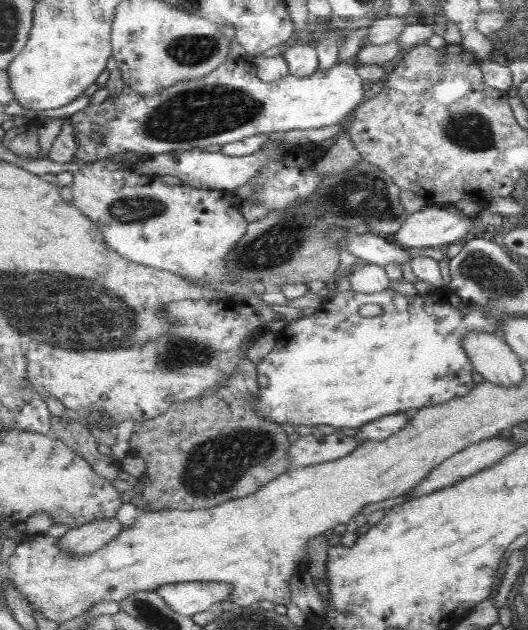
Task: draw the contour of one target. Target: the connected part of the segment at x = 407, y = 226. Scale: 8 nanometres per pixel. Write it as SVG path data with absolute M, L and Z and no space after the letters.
M445 206L423 208L404 218L389 240L397 246L414 251L447 247L460 243L478 222L477 215L466 216L449 212Z

